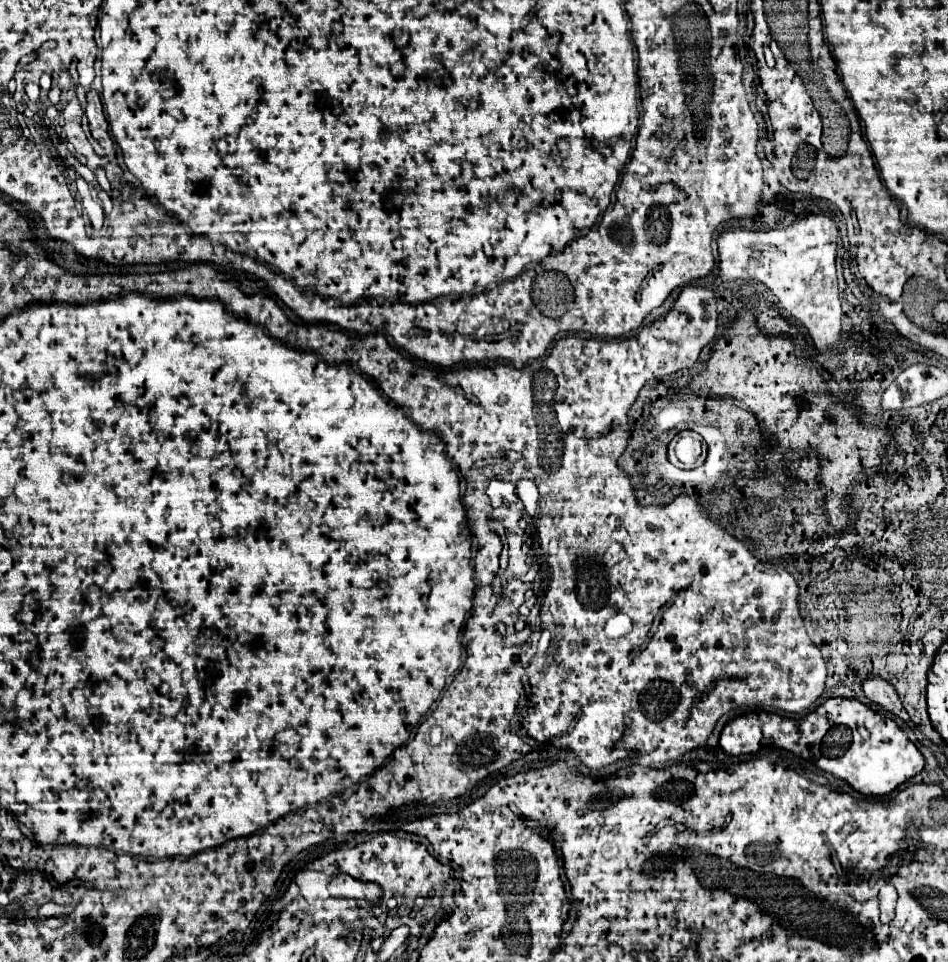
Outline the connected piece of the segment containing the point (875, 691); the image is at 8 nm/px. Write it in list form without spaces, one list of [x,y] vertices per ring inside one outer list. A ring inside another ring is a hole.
[[[868,677],[864,683],[864,693],[870,701],[882,705],[886,711],[898,715],[902,711],[902,701],[896,693],[896,689],[882,677]]]

